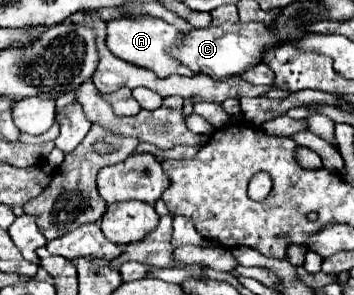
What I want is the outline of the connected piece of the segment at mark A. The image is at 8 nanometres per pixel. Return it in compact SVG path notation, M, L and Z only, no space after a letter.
M119 17L115 21L107 21L107 49L133 65L151 69L157 77L169 77L173 73L177 75L193 75L191 69L177 63L173 57L169 57L167 49L173 45L181 45L179 31L173 25L167 25L165 21L153 19L153 17Z

